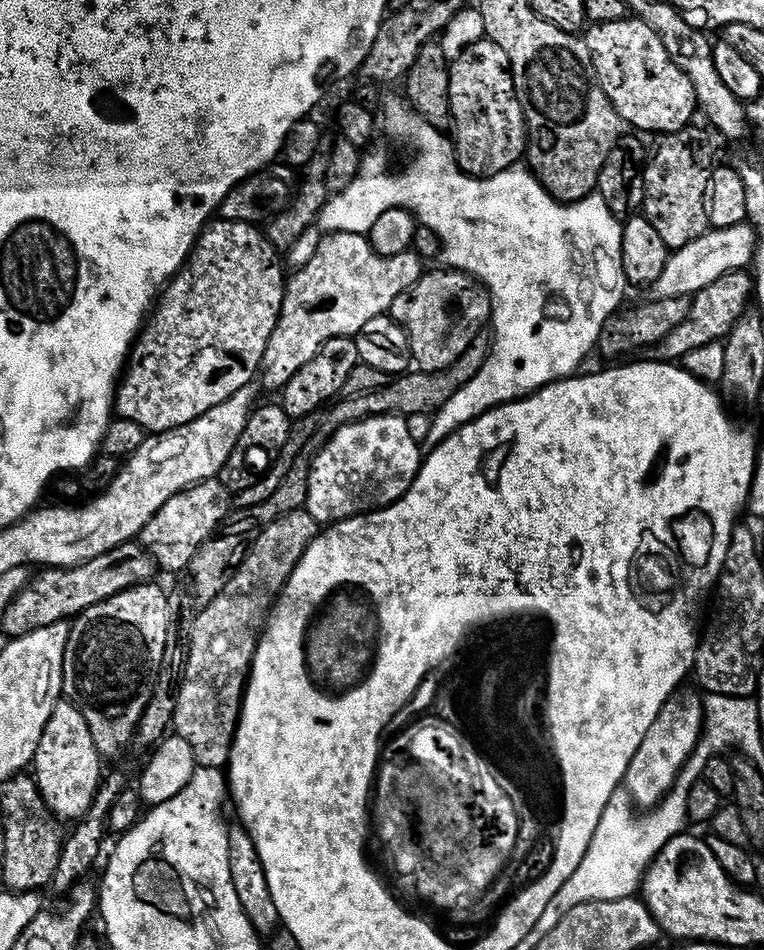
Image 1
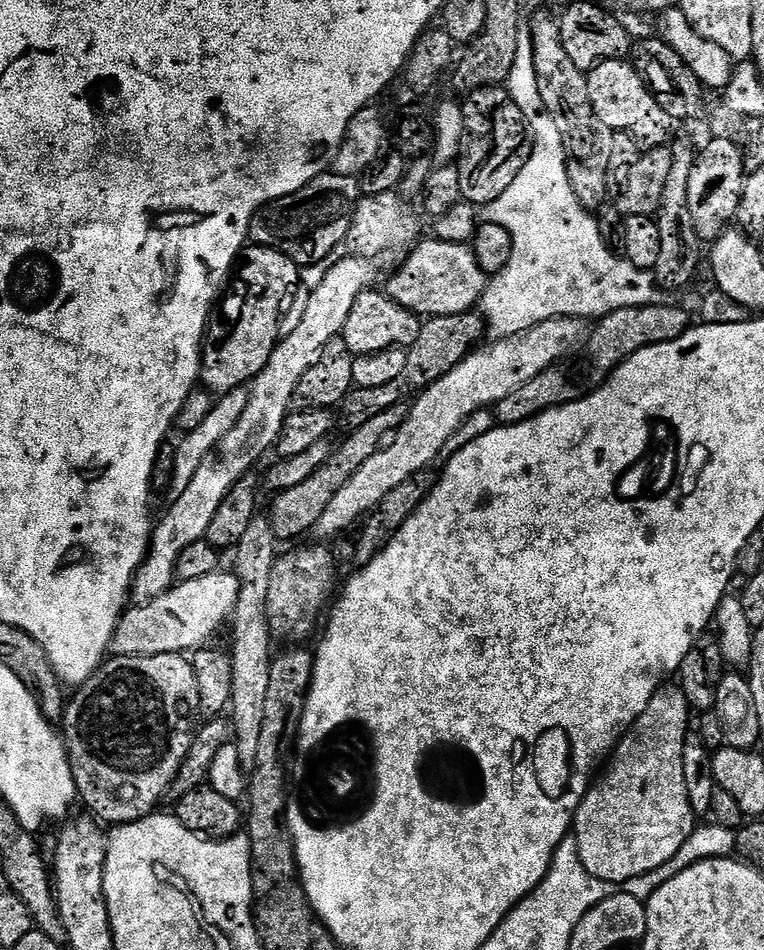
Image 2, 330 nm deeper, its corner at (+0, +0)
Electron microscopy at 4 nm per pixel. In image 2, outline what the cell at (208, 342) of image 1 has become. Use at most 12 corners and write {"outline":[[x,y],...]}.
{"outline":[[243,249],[204,333],[199,383],[255,380],[300,269]]}

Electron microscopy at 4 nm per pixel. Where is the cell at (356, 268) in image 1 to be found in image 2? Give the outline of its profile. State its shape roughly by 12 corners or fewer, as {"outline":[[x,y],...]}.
{"outline":[[421,239],[387,296],[421,318],[473,311],[468,244]]}

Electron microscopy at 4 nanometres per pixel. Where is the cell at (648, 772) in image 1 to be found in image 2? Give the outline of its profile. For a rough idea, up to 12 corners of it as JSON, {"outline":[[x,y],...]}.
{"outline":[[662,686],[572,818],[580,861],[622,886],[698,826],[690,705]]}

